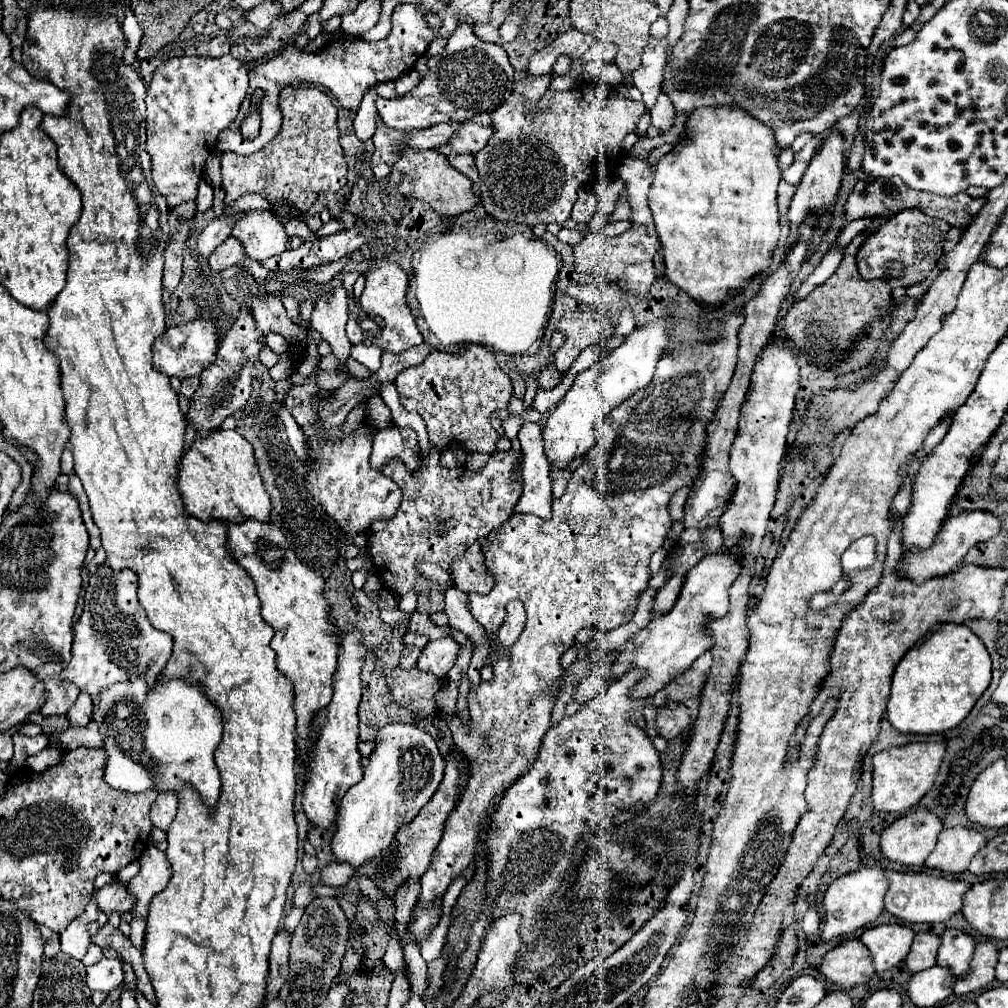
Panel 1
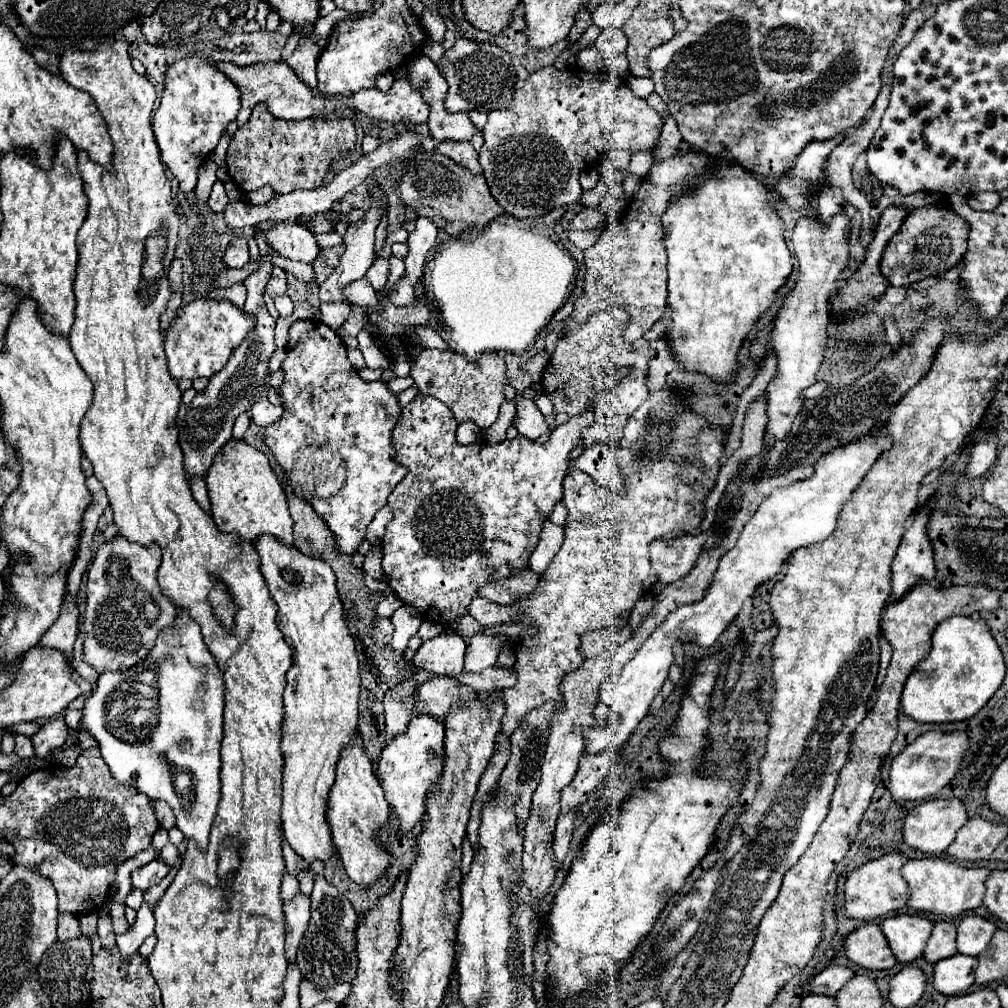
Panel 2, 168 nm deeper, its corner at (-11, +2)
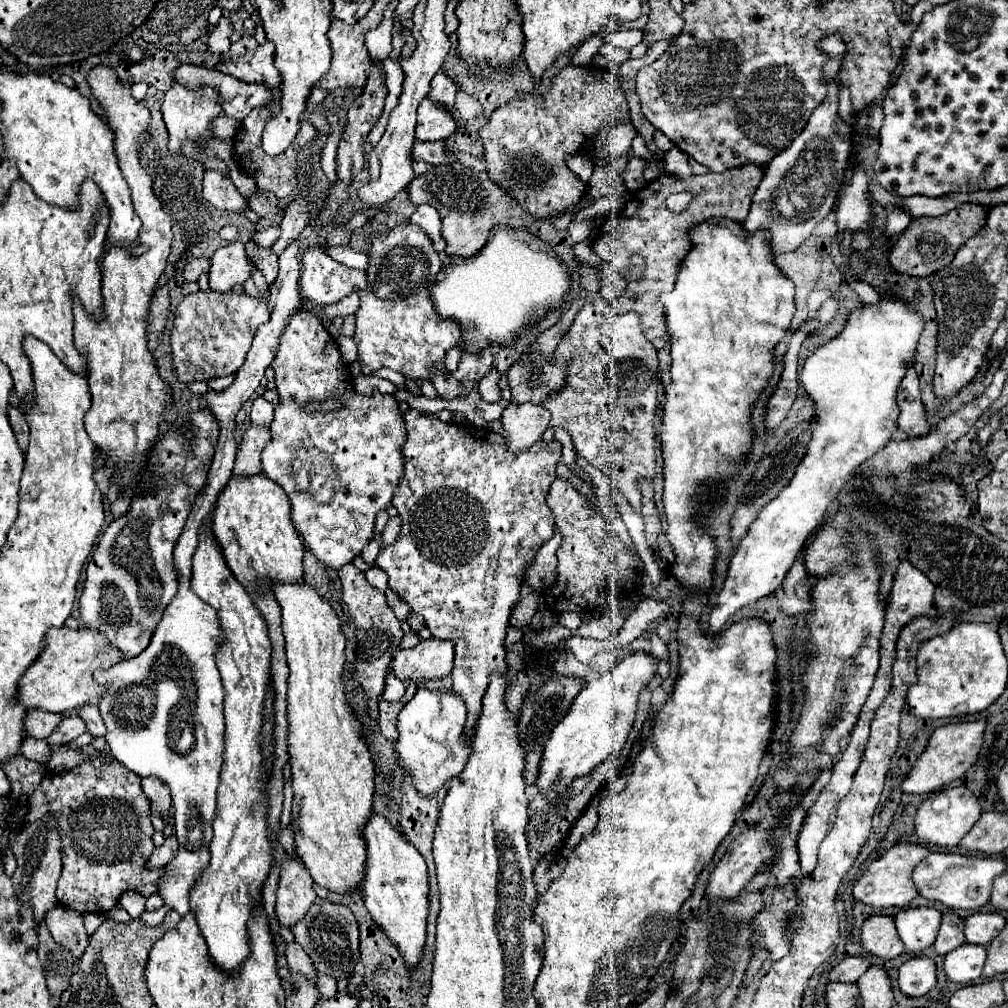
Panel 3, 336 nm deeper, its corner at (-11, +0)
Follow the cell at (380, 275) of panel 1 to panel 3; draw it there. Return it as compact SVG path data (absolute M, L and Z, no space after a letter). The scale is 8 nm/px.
M420 204L416 208L416 212L410 216L412 224L418 224L420 228L424 228L430 236L430 240L440 240L440 216L436 212L436 208L432 208L430 204Z

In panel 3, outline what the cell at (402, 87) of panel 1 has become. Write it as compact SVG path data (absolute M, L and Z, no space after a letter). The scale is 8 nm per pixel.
M424 98L418 106L418 124L416 138L418 140L444 140L456 134L456 122L442 106Z

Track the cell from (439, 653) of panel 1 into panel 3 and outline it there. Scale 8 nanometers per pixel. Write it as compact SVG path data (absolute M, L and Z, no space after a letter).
M436 638L422 640L414 648L394 654L392 670L398 680L438 680L446 678L454 666L454 644Z

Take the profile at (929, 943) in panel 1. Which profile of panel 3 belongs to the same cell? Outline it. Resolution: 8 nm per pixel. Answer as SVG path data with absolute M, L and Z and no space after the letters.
M948 912L942 916L942 926L936 936L934 948L938 954L948 954L964 944L964 918L956 912Z

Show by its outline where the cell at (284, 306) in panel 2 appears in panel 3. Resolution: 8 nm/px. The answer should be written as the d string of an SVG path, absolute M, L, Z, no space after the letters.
M232 242L214 252L210 258L208 284L212 290L226 292L236 284L244 284L250 278L252 266L246 258L246 250L242 242Z

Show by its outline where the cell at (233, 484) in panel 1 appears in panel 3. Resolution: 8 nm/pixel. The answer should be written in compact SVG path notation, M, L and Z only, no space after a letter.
M264 474L230 478L218 496L212 530L222 546L228 568L242 586L266 586L266 590L272 590L272 584L304 582L302 558L306 546L290 520L290 500L284 490Z

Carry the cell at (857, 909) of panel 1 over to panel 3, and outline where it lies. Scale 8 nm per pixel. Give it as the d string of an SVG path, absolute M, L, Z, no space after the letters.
M896 844L892 846L882 858L874 860L868 870L862 874L862 878L856 882L854 886L854 898L870 904L874 908L906 908L916 896L916 884L912 882L912 870L930 854L930 850L926 846L920 844Z

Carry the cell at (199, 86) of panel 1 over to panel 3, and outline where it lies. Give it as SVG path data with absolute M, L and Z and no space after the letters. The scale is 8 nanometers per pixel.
M174 84L174 86L166 92L166 96L164 96L162 114L164 114L164 122L166 122L166 128L168 128L168 134L170 134L168 148L170 148L170 152L178 154L184 140L200 142L200 140L208 140L208 138L210 138L210 136L208 136L210 122L214 120L214 116L222 114L222 108L220 108L218 96L214 94L212 88L204 86L204 88L198 88L198 90L186 90L184 86Z

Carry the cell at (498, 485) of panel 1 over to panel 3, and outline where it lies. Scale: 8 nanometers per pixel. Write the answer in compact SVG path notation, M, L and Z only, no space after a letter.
M408 410L404 414L404 424L406 424L406 442L402 446L402 456L404 456L404 478L400 478L400 486L396 488L396 496L392 498L392 506L398 510L400 518L402 518L402 530L396 538L394 544L386 546L380 550L378 558L376 558L376 566L382 568L388 574L388 584L390 588L404 600L410 604L410 608L424 616L426 628L432 632L432 636L436 640L450 640L454 642L454 652L456 652L456 660L454 660L454 668L452 668L452 690L456 694L460 694L466 702L468 708L468 732L474 730L474 724L478 722L478 714L482 708L482 696L488 688L490 676L488 674L506 674L508 666L506 666L506 648L504 648L504 638L506 638L506 630L508 630L508 618L512 612L512 606L520 600L520 580L524 576L524 570L528 564L532 564L536 552L540 550L540 546L544 542L548 542L554 536L554 522L552 522L552 512L546 506L546 496L550 490L550 484L556 480L556 464L562 456L562 444L560 442L550 442L546 444L544 440L536 442L530 450L526 452L510 452L506 448L506 440L488 430L488 428L462 428L462 426L454 426L452 422L442 422L438 420L438 416L434 414L422 414L418 410Z

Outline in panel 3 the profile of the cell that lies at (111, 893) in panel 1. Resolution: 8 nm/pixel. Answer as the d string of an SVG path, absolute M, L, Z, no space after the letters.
M168 836L162 846L154 848L154 852L152 852L150 860L146 862L146 866L148 866L148 868L162 868L164 864L168 864L168 862L176 856L176 850L178 850L176 836Z

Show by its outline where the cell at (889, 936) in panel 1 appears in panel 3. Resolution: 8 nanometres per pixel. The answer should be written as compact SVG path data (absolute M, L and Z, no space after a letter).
M904 908L894 920L898 928L898 936L902 938L906 952L922 952L924 948L934 944L934 938L940 928L942 912L936 908Z

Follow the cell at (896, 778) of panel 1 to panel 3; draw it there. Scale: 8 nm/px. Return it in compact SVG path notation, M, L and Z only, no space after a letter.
M986 720L958 722L958 724L948 724L948 726L936 728L934 734L930 736L930 742L928 742L924 754L916 760L912 772L902 782L902 792L932 794L932 792L938 792L944 786L952 784L954 780L962 778L964 772L970 770L978 760L978 754L980 754L982 742L984 742L984 730L986 730Z

